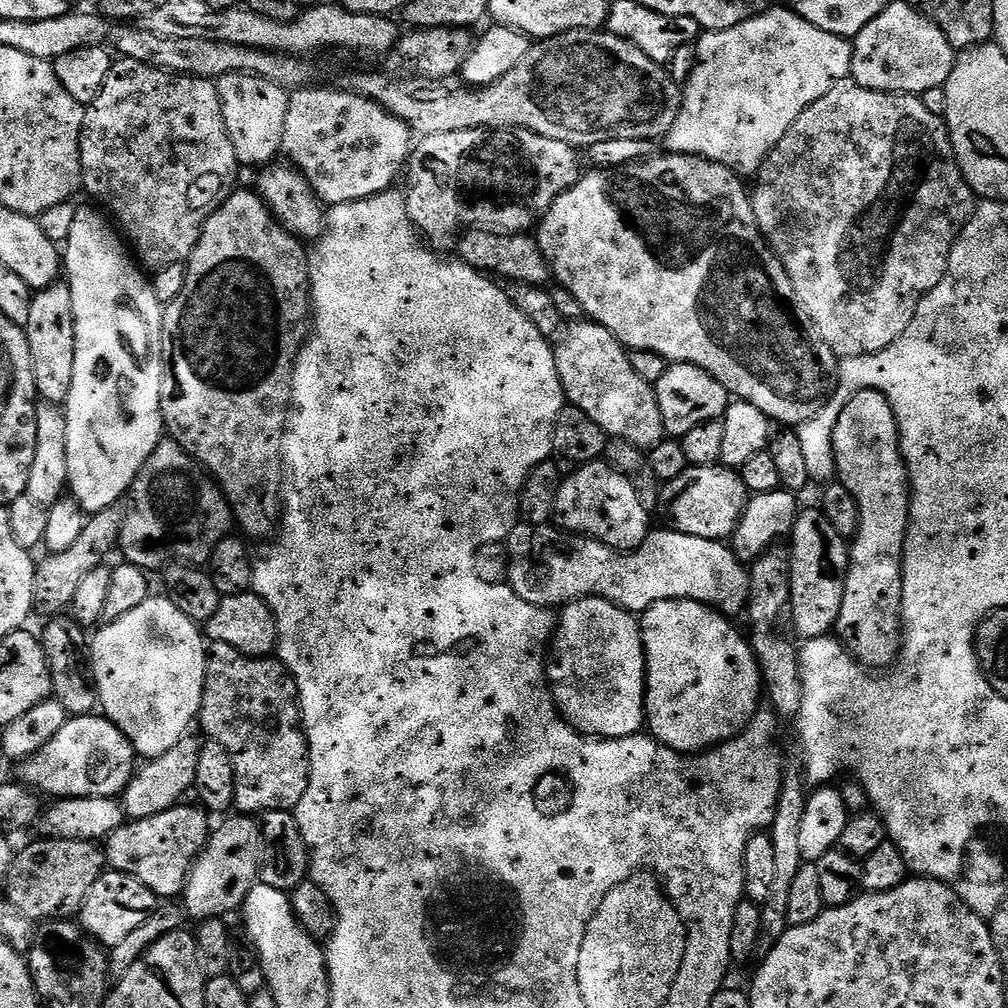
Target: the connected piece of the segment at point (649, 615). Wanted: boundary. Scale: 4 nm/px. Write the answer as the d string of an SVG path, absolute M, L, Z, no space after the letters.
M663 600L646 609L639 617L639 622L644 643L644 666L646 669L644 673L644 714L647 731L655 739L665 744L666 747L673 748L676 752L699 754L707 752L709 748L714 748L717 744L724 744L727 740L732 740L743 728L748 727L749 722L754 719L762 704L760 665L756 663L751 643L745 637L744 640L740 637L739 630L732 625L735 623L729 617L720 615L716 609L708 607L707 604L699 604L693 600Z

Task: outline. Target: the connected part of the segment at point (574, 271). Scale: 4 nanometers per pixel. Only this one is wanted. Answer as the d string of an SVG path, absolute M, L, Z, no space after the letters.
M653 154L642 160L634 160L631 164L619 164L617 168L593 167L593 172L585 171L580 181L563 192L552 203L550 210L544 212L534 235L555 283L570 290L570 294L582 302L585 317L606 326L606 330L613 332L625 348L654 350L654 354L662 354L670 362L693 364L706 370L715 380L722 382L722 386L735 399L758 406L758 410L762 410L777 425L799 426L807 420L813 420L818 413L823 412L836 393L840 365L834 350L822 342L822 334L818 334L818 326L814 326L806 306L802 306L802 298L794 294L794 282L790 282L783 262L773 254L768 241L760 233L749 189L744 189L740 181L743 179L724 164L715 164L713 160L704 160L700 156L663 155Z

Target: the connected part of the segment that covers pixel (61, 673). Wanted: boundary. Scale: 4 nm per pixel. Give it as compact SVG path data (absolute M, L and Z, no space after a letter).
M60 614L44 628L42 643L52 679L52 696L73 716L90 716L97 711L96 679L92 669L92 645L89 633L71 615Z

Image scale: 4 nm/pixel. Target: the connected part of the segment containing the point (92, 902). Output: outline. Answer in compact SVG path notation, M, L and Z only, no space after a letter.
M105 870L86 894L86 902L82 902L78 913L78 923L85 934L110 950L118 946L118 942L123 942L135 928L142 926L142 922L146 922L146 918L150 918L157 907L158 897L150 886L146 886L146 882L130 878L130 874Z

